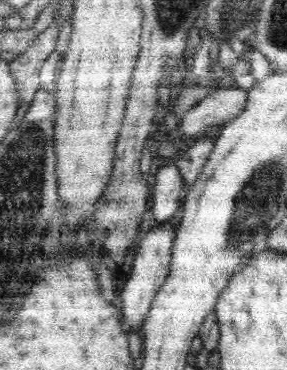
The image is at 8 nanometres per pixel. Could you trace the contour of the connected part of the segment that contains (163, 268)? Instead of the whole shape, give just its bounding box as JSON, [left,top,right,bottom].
[120,219,177,332]

